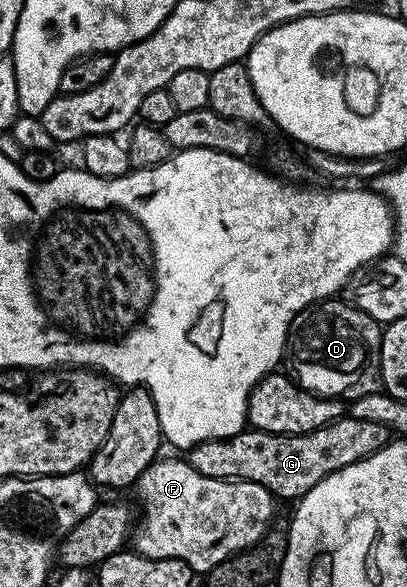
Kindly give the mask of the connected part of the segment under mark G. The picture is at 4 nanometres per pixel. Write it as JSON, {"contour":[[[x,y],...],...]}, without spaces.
{"contour":[[[345,415],[318,431],[302,435],[287,437],[284,433],[241,431],[221,441],[203,441],[187,450],[186,459],[194,471],[210,479],[253,481],[269,489],[277,498],[299,499],[332,473],[374,455],[389,440],[390,430],[382,423],[369,423],[367,419]]]}

